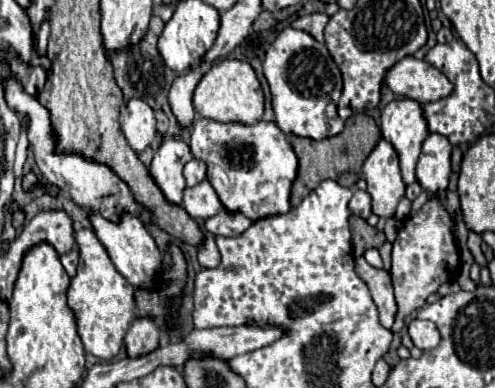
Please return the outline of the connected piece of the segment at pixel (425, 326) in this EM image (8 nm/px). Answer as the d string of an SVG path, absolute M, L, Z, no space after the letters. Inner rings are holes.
M411 319L409 321L409 335L413 339L413 345L419 347L421 351L433 349L437 347L437 343L441 341L437 325L433 321L421 321L421 319Z

